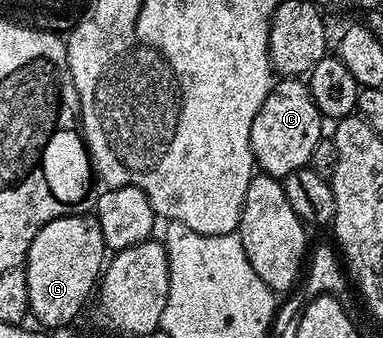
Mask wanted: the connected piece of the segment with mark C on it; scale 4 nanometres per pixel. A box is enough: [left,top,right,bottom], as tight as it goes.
[251,77,325,179]

